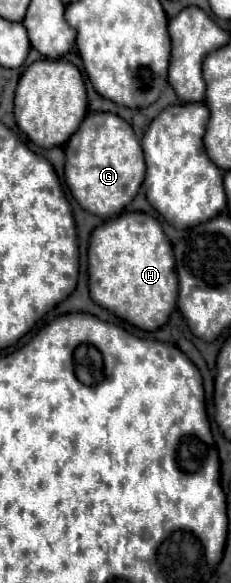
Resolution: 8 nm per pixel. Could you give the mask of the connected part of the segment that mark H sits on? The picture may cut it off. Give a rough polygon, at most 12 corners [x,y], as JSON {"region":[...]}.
{"region":[[125,212],[89,238],[89,292],[155,332],[177,302],[161,222]]}

